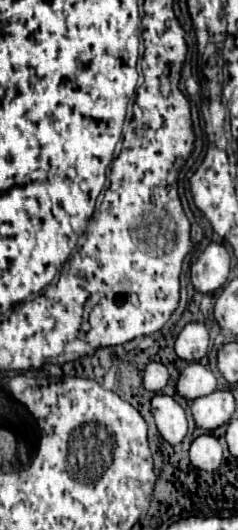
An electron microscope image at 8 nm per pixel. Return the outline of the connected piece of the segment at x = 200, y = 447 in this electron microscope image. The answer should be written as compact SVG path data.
M200 435L190 447L190 461L202 471L216 471L222 463L222 445L214 435Z

